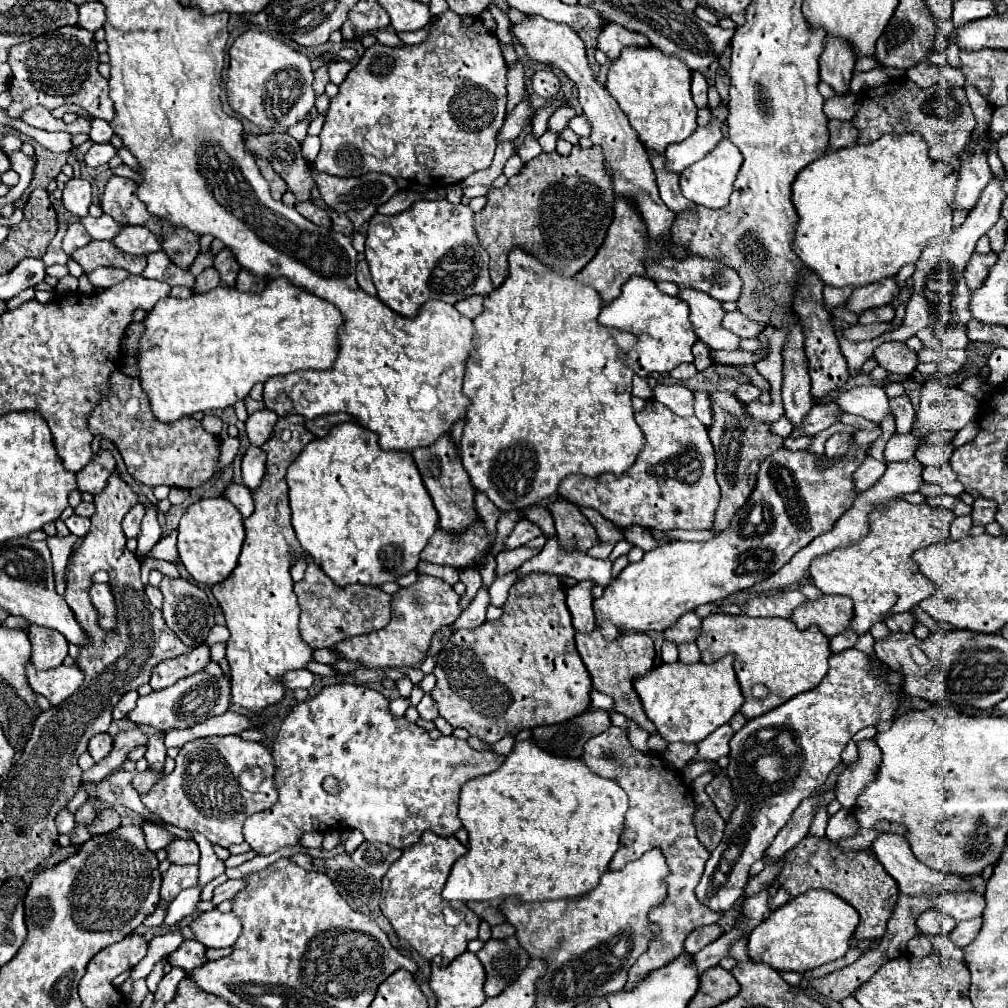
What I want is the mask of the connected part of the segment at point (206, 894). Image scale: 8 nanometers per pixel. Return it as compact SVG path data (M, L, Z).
M223 873L219 877L209 882L201 890L201 900L210 901L213 898L214 889L227 880L227 876Z

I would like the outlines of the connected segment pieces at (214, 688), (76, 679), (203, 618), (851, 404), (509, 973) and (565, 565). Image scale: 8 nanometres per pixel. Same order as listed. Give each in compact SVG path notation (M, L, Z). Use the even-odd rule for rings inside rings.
M199 671L195 675L183 677L181 681L177 681L171 687L151 691L149 695L139 697L137 707L129 713L129 719L135 723L153 725L161 731L169 731L173 727L185 729L185 727L193 727L195 723L201 723L209 717L223 715L225 711L229 711L229 705L231 705L231 677L227 677L227 675L213 677L205 671Z
M31 661L25 663L25 673L31 689L39 695L45 695L53 705L63 703L71 697L83 683L85 673L79 665L59 665L57 669L39 671Z
M165 575L161 579L161 585L159 585L161 593L163 593L163 617L165 617L165 623L171 627L171 631L185 643L185 645L193 645L193 643L203 643L211 631L211 627L215 625L213 621L213 607L207 599L207 593L197 587L193 581L185 579L185 577L169 577Z
M859 385L847 391L839 391L833 403L845 413L853 413L875 423L881 423L883 417L891 413L885 387L875 385Z
M507 937L501 941L489 939L477 953L477 957L487 973L483 987L487 997L501 995L529 965L529 955L517 945L515 937Z
M549 539L545 549L529 559L525 565L521 565L517 569L517 581L521 581L523 577L531 575L531 573L551 573L551 575L569 575L577 581L583 581L583 579L593 579L597 585L607 585L612 580L611 569L613 562L609 559L595 559L589 555L581 557L581 553L561 553L561 547L557 545L557 539Z

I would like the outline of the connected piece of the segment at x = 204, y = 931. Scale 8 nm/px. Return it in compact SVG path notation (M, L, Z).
M217 909L205 911L189 923L195 939L205 947L225 949L235 943L241 933L241 921L233 913L221 913Z

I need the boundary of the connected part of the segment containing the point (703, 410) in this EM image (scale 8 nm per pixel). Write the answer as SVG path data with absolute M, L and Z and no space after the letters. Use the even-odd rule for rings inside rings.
M695 391L695 399L693 399L693 409L695 409L695 415L697 419L703 423L703 425L711 425L711 401L709 401L709 393L705 391Z

